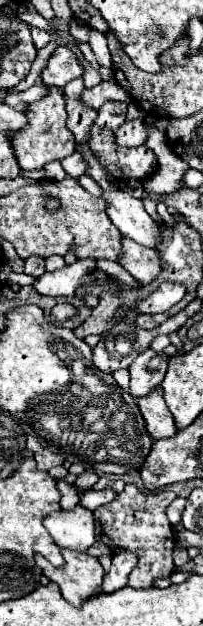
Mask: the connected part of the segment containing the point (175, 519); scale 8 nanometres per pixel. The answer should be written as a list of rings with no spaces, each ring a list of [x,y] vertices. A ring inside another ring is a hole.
[[[176,498],[170,506],[168,506],[168,520],[170,520],[170,524],[174,526],[174,524],[178,524],[180,522],[180,516],[182,516],[182,510],[184,510],[184,498]]]

